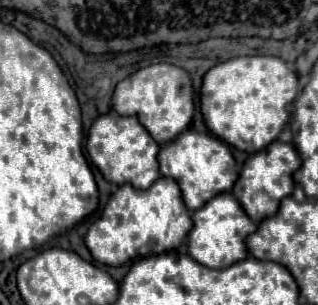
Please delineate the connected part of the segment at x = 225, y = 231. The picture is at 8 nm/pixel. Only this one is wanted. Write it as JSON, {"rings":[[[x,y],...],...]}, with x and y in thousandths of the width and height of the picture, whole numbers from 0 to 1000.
{"rings":[[[686,636],[667,662],[648,662],[629,689],[604,695],[610,748],[591,767],[597,839],[654,879],[717,879],[780,839],[774,780],[811,754],[811,741],[767,702],[755,662],[723,636]]]}

